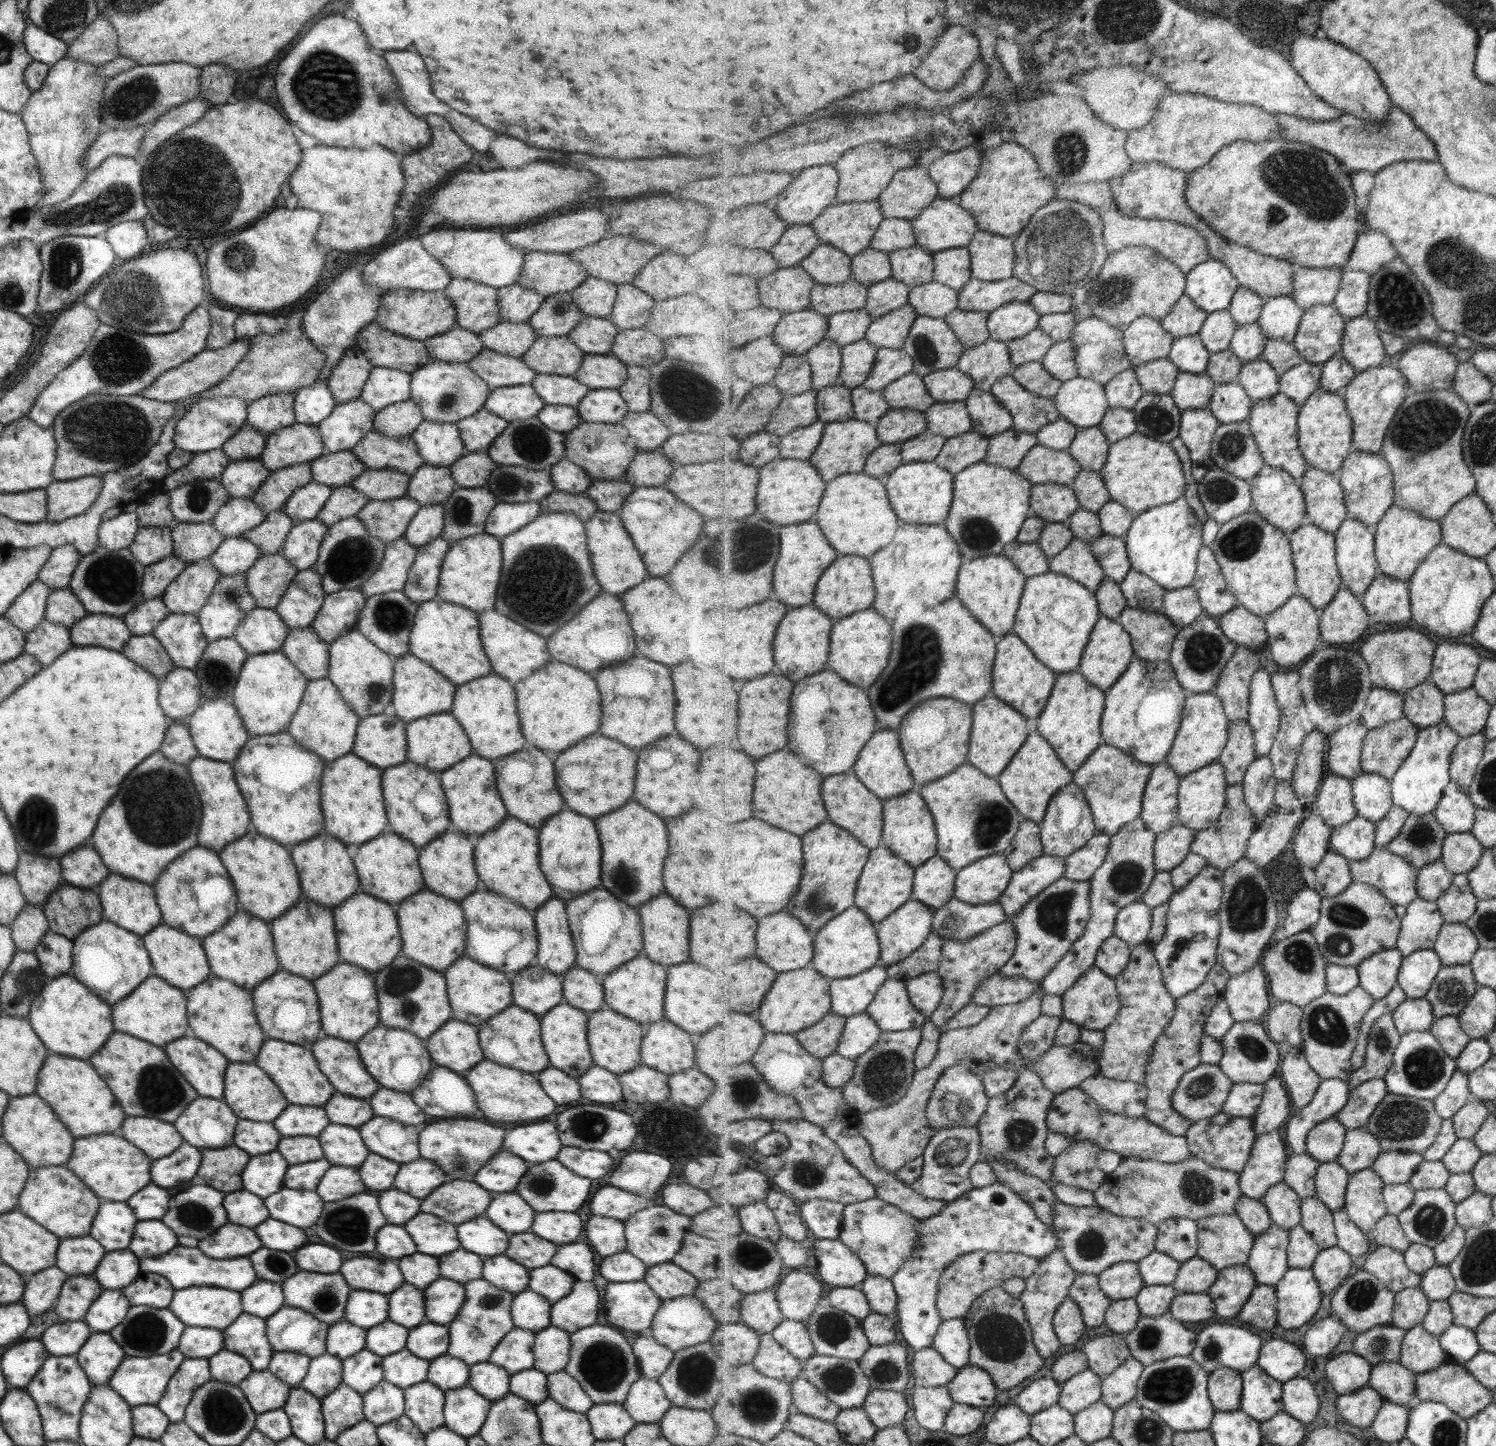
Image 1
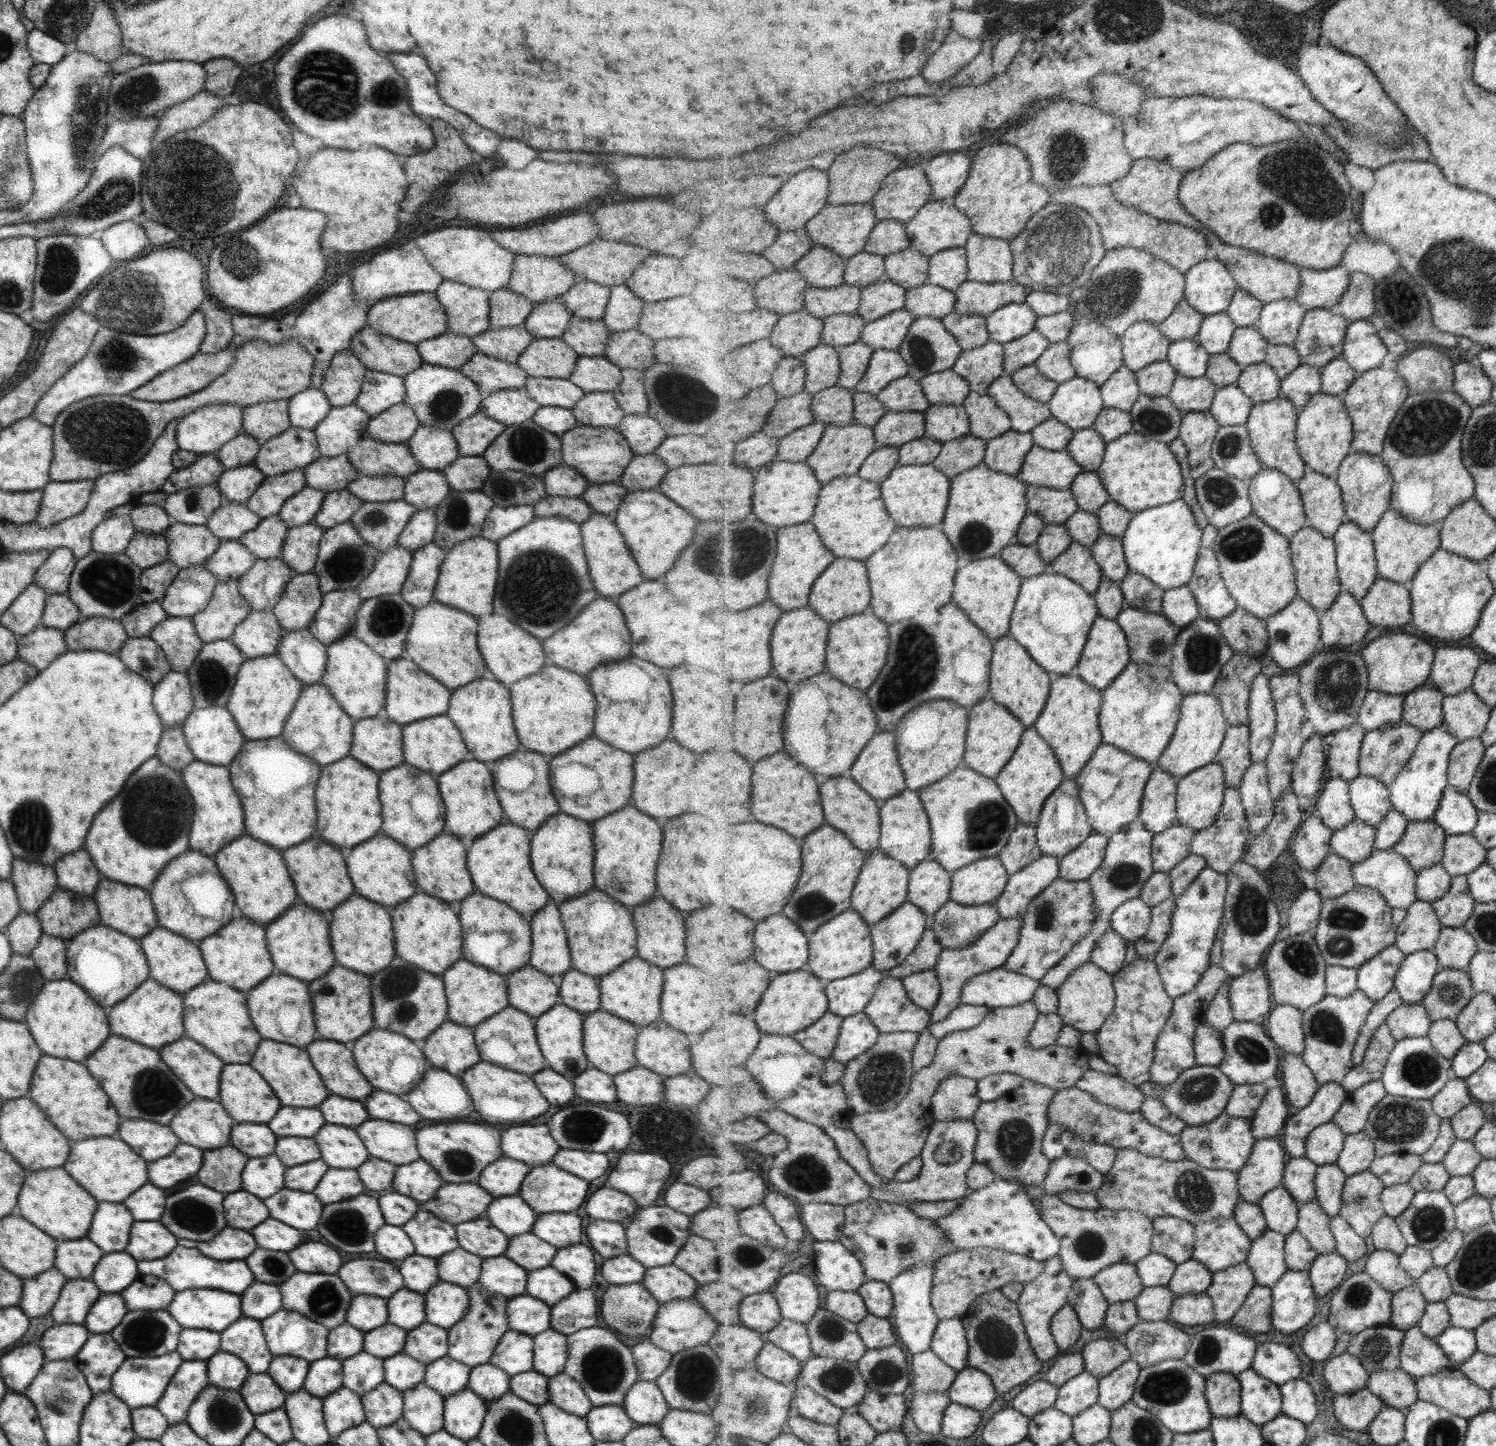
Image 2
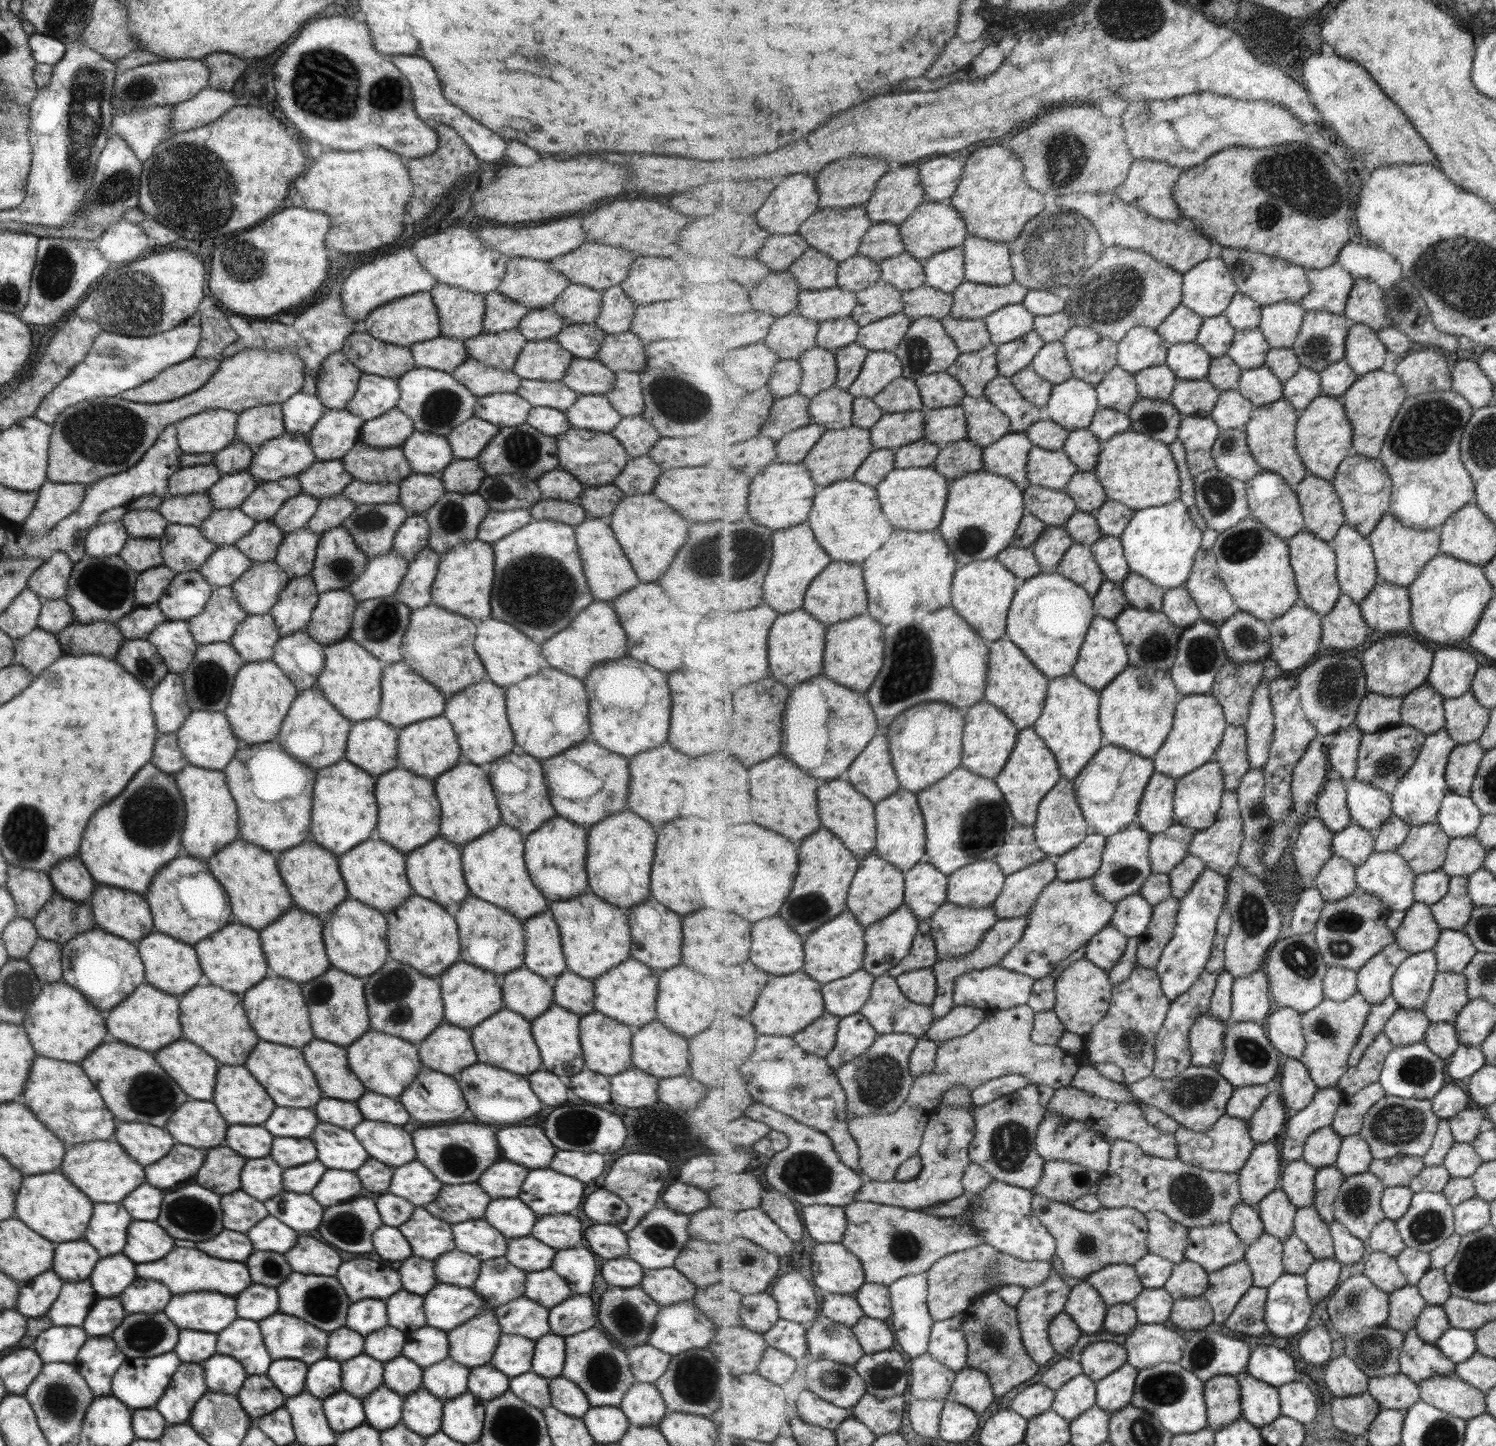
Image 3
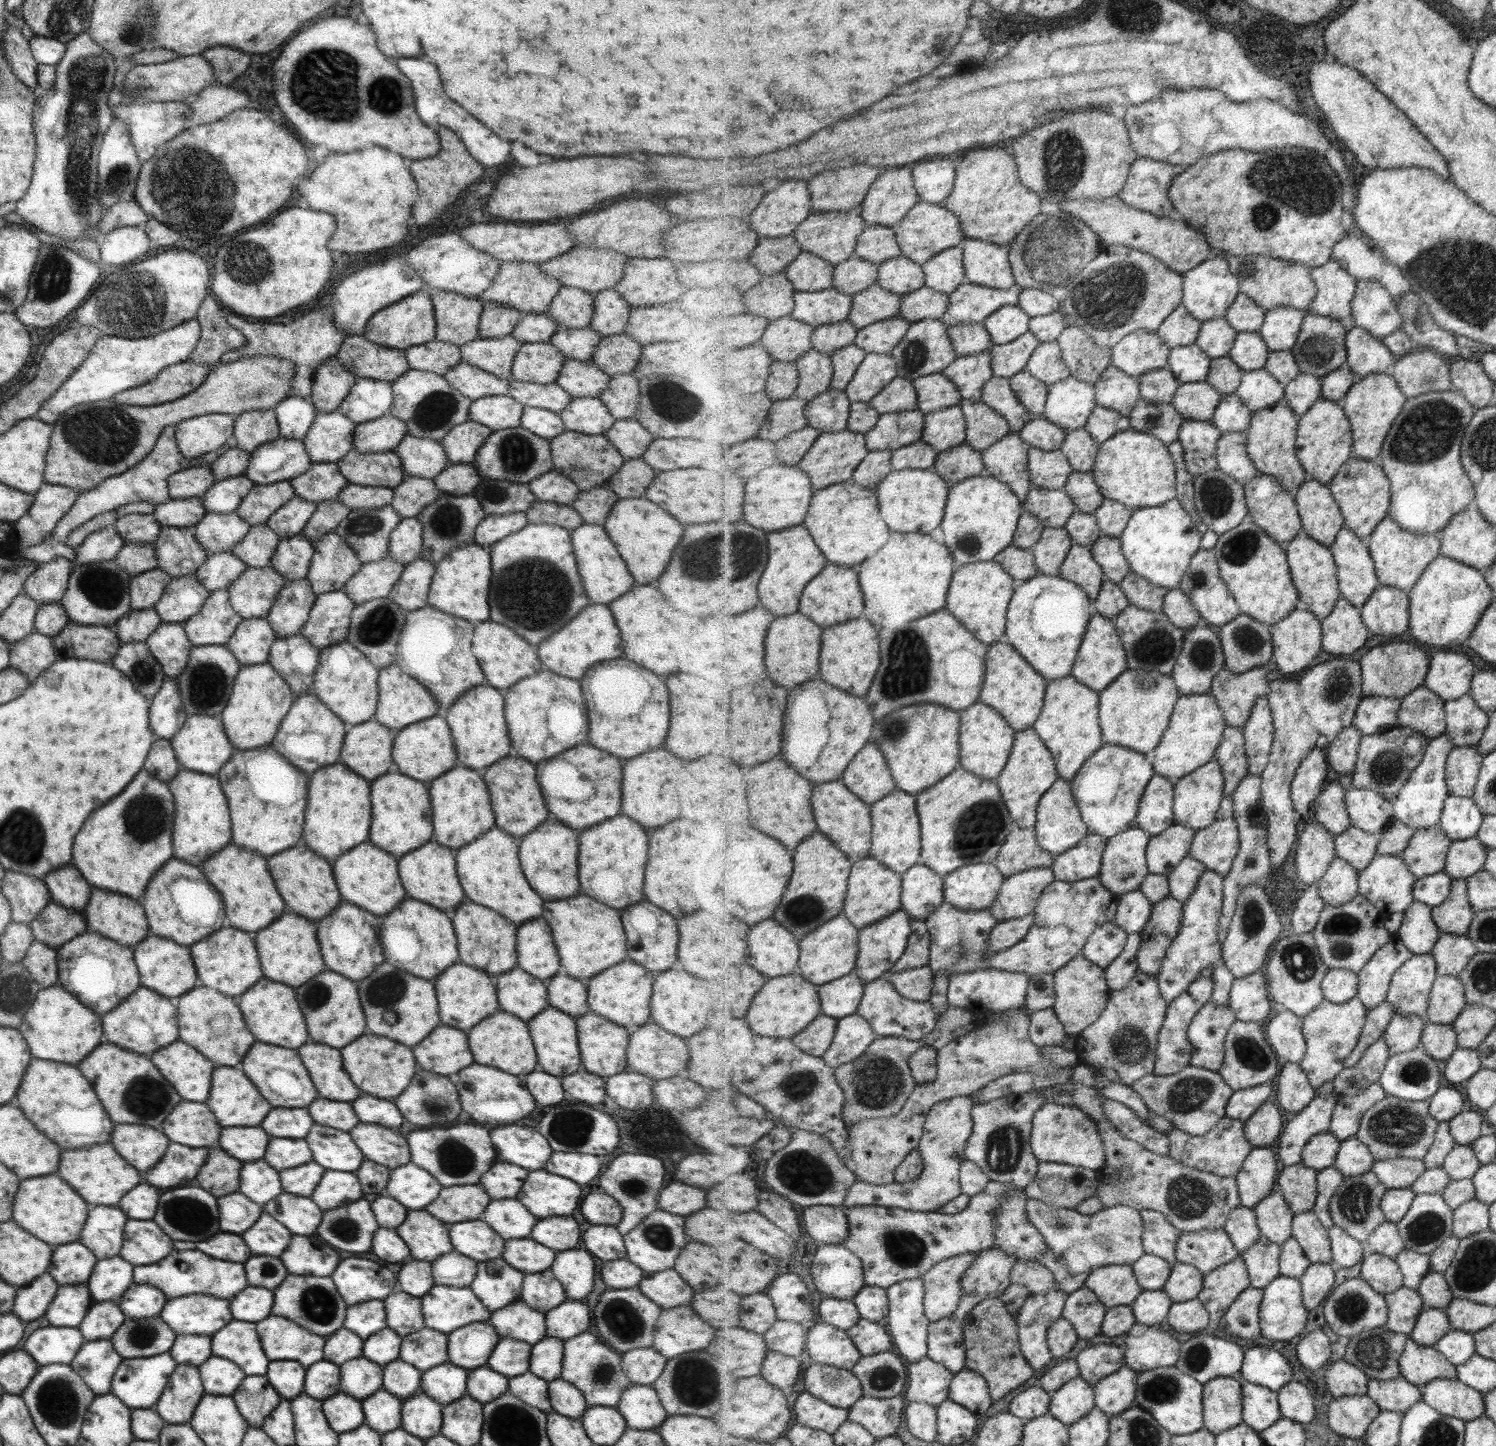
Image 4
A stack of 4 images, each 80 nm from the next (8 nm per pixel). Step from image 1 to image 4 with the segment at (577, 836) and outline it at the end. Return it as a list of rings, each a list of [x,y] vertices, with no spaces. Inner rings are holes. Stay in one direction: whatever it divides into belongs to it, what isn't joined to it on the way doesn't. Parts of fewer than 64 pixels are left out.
[[[551,813],[543,822],[517,839],[519,866],[528,885],[543,901],[556,901],[580,894],[577,874],[577,833],[559,822]]]

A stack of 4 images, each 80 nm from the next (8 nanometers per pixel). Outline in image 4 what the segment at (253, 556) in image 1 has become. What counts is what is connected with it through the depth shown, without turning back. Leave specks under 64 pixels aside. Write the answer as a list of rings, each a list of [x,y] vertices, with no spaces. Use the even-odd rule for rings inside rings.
[[[219,552],[208,555],[194,574],[199,585],[207,593],[226,589],[246,569],[246,566],[230,552]]]

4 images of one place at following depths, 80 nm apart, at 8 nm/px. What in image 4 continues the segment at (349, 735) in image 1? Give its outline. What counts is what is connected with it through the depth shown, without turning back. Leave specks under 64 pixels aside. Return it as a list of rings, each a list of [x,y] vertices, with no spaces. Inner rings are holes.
[[[307,692],[292,701],[270,744],[273,750],[284,756],[295,768],[310,776],[319,767],[339,762],[339,751],[346,729],[347,726],[319,702],[315,695]]]

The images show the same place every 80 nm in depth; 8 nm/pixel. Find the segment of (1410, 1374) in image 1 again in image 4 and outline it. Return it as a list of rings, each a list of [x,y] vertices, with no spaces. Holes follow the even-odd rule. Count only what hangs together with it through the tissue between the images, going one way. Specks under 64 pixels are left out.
[[[1402,1374],[1393,1380],[1370,1379],[1367,1395],[1375,1399],[1383,1411],[1406,1413],[1418,1402],[1423,1401],[1423,1388],[1409,1382]]]

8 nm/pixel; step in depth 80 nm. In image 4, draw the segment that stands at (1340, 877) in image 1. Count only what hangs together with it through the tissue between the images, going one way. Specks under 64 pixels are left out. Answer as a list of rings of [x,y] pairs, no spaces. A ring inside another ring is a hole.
[[[1336,857],[1328,873],[1317,882],[1326,904],[1341,906],[1351,902],[1360,893],[1359,873],[1347,860]]]

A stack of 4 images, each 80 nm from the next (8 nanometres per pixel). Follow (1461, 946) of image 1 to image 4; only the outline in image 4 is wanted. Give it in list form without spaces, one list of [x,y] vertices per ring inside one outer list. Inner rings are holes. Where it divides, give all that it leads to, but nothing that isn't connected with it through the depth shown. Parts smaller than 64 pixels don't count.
[[[1442,933],[1431,953],[1438,962],[1439,975],[1458,976],[1479,951],[1467,935]]]

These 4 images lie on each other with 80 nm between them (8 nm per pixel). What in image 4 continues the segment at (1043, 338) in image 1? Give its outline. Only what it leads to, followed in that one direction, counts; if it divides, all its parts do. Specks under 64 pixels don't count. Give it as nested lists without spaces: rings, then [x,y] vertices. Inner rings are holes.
[[[1029,330],[1014,341],[994,345],[990,349],[994,376],[1011,379],[1026,370],[1029,359],[1040,344],[1040,340]]]

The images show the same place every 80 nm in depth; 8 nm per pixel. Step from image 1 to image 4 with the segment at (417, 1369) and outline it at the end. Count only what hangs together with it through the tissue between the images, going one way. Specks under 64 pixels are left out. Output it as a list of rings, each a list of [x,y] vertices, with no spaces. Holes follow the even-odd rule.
[[[401,1359],[382,1367],[382,1388],[391,1396],[404,1401],[418,1392],[421,1372]]]

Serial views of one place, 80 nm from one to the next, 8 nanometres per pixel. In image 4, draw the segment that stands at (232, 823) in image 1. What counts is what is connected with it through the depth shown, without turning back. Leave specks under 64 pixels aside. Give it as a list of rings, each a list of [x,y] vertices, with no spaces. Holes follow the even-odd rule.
[[[179,768],[168,782],[168,789],[174,802],[170,836],[172,857],[201,868],[204,860],[230,844],[230,818],[223,791],[215,775],[199,774],[183,768]]]

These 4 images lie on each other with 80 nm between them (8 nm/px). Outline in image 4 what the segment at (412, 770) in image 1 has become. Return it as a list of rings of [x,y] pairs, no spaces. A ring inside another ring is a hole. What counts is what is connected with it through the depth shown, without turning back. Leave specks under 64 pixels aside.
[[[392,769],[369,782],[371,822],[368,837],[371,845],[399,859],[411,850],[423,847],[432,838],[430,798],[424,783],[403,776]]]

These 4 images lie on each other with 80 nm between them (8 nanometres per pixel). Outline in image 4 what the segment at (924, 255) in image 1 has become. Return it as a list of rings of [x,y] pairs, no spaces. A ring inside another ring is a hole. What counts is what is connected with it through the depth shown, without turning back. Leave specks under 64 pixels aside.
[[[902,254],[884,260],[879,265],[877,284],[895,294],[909,294],[926,285],[926,274],[922,265]]]

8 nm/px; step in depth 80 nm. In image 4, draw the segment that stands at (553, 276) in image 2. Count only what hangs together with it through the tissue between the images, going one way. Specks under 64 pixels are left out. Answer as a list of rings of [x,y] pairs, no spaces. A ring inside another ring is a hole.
[[[500,261],[497,272],[491,284],[476,298],[481,302],[494,302],[495,304],[508,306],[517,312],[524,314],[546,313],[548,304],[555,294],[560,284],[544,272],[541,272],[536,264],[530,262],[503,262]]]

